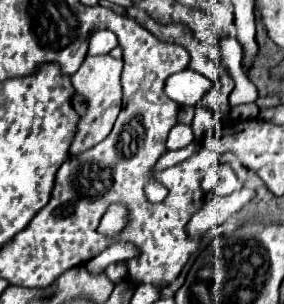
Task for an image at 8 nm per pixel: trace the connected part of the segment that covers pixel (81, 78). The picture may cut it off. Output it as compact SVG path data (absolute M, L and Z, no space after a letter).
M104 54L104 56L86 56L80 70L72 76L72 84L74 84L76 94L84 96L84 100L88 104L86 114L82 114L78 120L78 132L74 134L74 140L70 146L72 154L84 152L84 150L96 146L98 142L102 142L110 134L114 120L120 112L120 106L122 106L120 72L122 72L122 60L116 60L110 54Z

